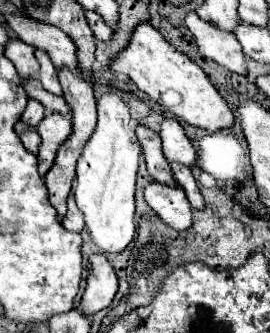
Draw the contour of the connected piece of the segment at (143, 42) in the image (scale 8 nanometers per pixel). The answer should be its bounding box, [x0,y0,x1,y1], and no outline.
[110,21,234,131]

